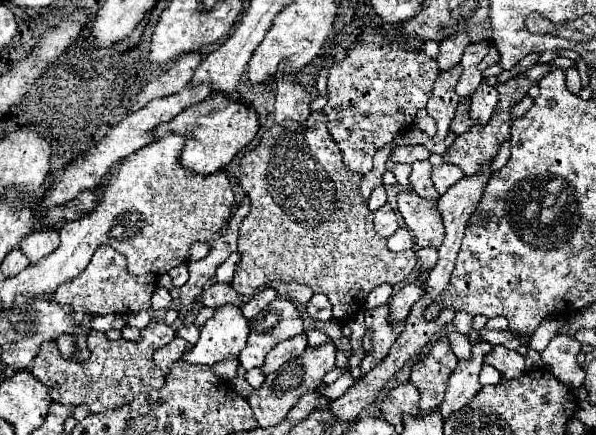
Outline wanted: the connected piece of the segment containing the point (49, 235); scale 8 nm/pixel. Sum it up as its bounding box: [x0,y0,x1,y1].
[22,230,60,264]

